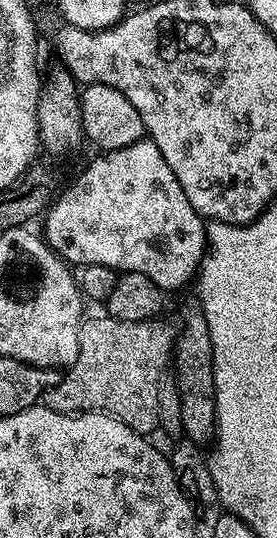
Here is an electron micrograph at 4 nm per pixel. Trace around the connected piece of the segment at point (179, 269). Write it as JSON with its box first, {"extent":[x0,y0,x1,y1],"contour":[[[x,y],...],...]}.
{"extent":[43,137,207,292],"contour":[[[146,137],[123,149],[94,154],[85,172],[54,198],[44,212],[43,238],[52,251],[66,263],[78,268],[87,265],[107,265],[112,271],[143,273],[161,287],[162,292],[177,291],[189,278],[198,274],[207,250],[207,223],[201,214],[191,209],[179,177],[171,173],[171,165],[163,161],[163,153]]]}

